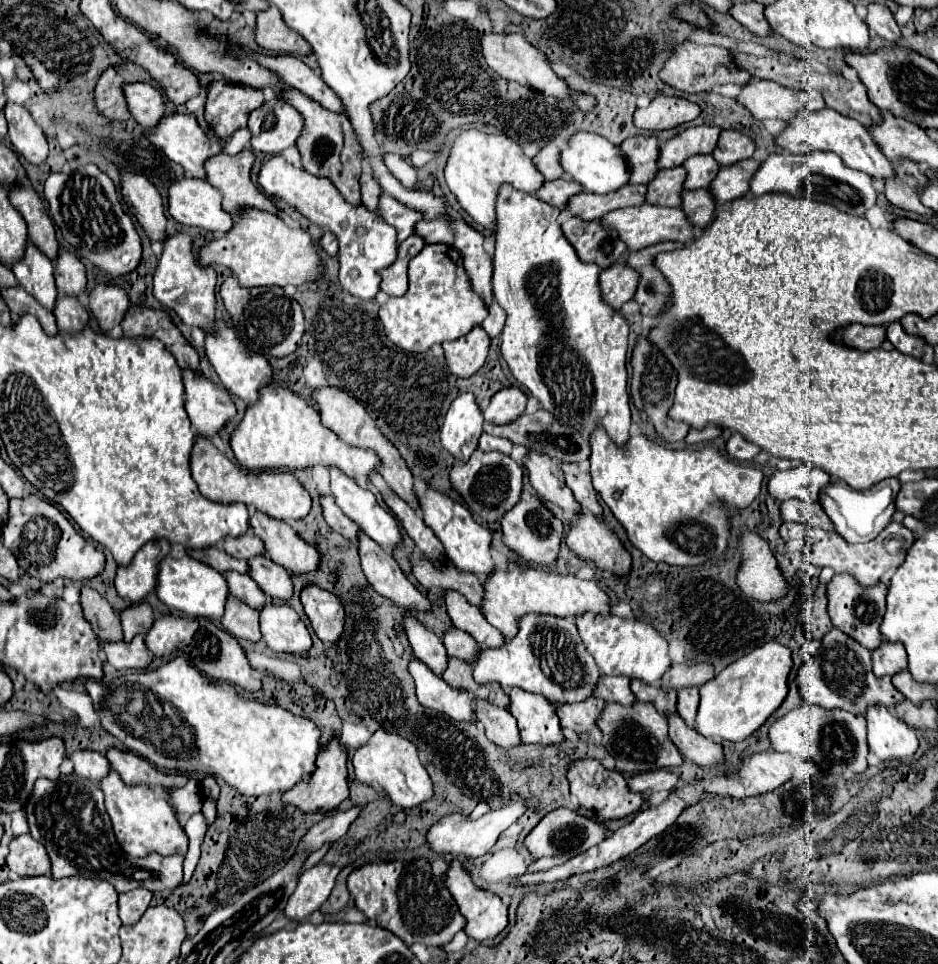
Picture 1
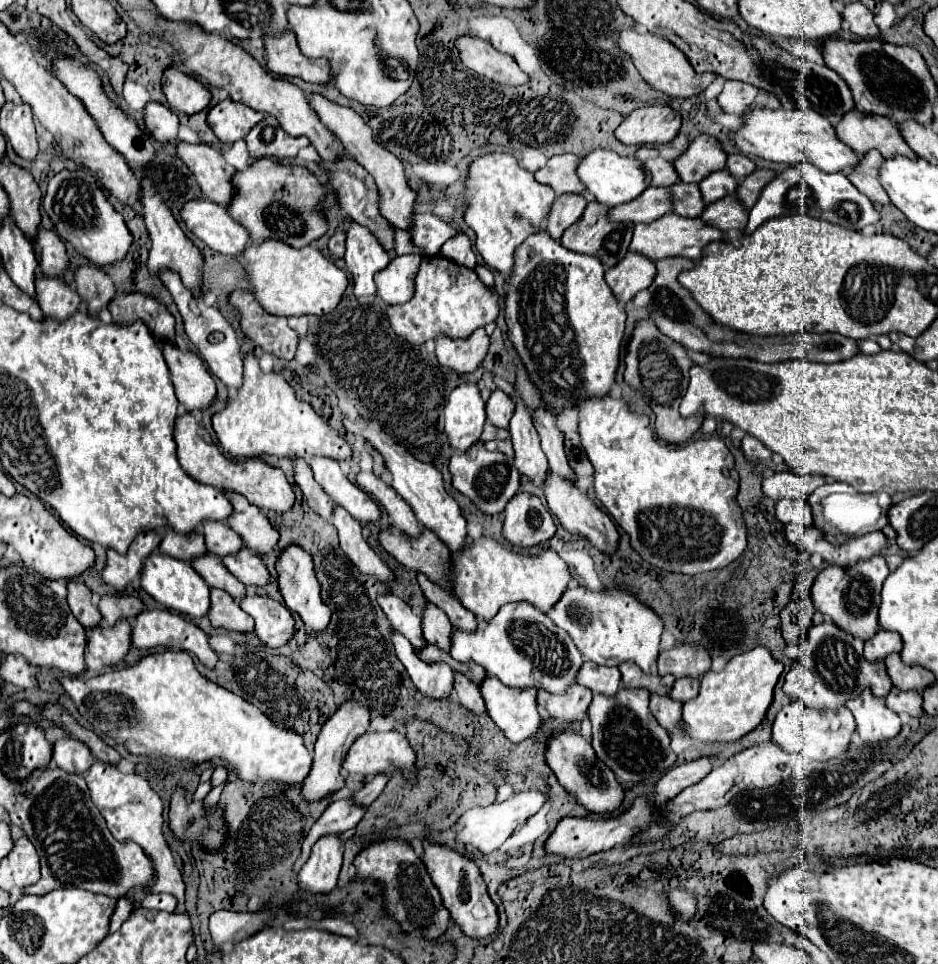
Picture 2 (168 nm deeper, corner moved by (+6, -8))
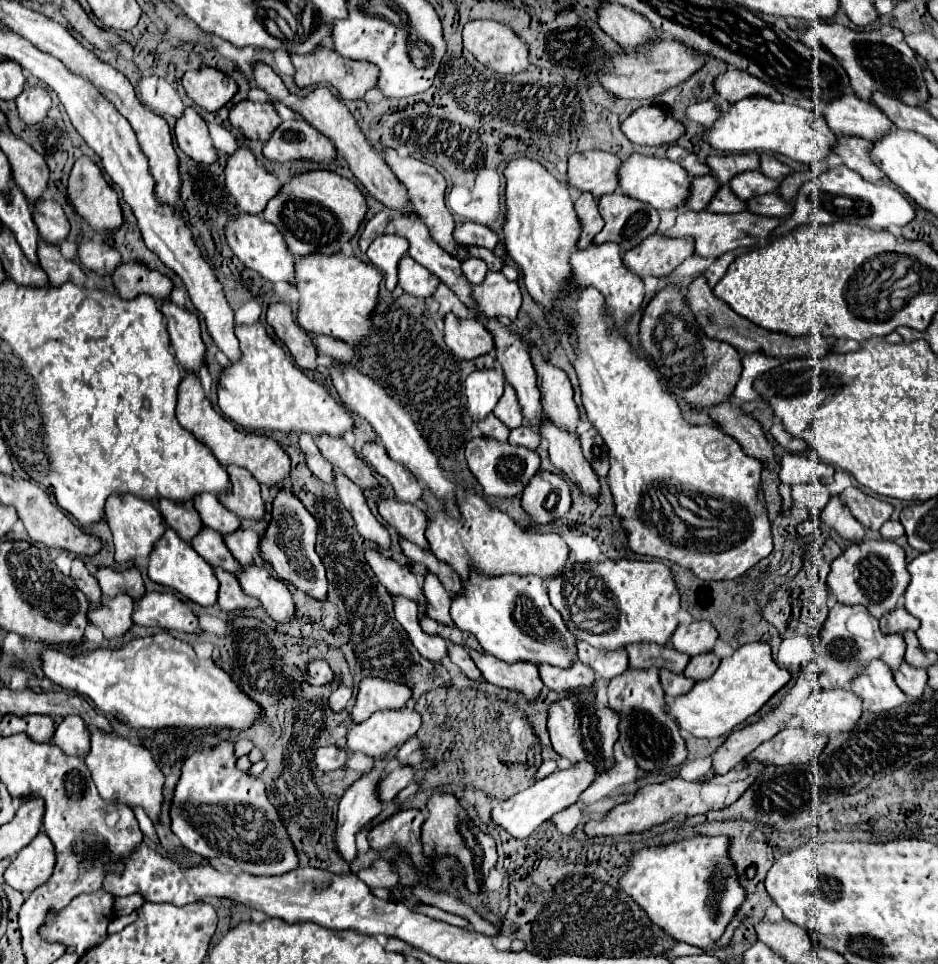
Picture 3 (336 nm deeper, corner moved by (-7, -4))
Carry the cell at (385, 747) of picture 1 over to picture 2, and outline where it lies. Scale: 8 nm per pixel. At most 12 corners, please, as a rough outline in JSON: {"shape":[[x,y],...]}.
{"shape":[[367,732],[343,768],[353,776],[401,768],[413,780],[415,754],[405,732]]}

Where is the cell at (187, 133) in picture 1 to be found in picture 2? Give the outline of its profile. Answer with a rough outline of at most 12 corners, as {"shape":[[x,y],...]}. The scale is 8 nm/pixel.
{"shape":[[179,142],[177,154],[207,200],[231,204],[237,170],[209,144]]}

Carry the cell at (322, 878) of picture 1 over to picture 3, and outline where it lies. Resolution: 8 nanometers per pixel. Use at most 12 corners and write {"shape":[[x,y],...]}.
{"shape":[[386,760],[342,796],[334,846],[356,858],[356,834],[380,814],[376,784]]}

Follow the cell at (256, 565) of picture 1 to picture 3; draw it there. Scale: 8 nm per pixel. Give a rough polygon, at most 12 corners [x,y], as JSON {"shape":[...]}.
{"shape":[[254,530],[226,534],[232,556],[248,566],[260,556]]}

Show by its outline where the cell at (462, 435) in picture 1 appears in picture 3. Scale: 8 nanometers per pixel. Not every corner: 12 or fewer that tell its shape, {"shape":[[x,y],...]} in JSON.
{"shape":[[492,368],[466,378],[466,410],[474,422],[502,398],[502,376]]}

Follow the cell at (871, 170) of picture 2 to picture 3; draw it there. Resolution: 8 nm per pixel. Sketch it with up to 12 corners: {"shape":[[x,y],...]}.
{"shape":[[838,136],[834,152],[868,182],[884,180],[872,162],[872,142]]}

